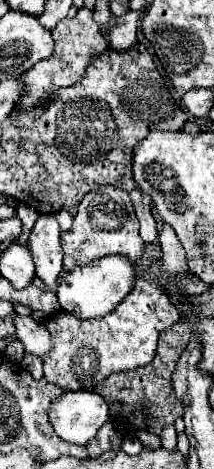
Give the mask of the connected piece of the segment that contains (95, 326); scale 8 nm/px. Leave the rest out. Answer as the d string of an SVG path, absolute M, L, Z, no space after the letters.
M139 279L129 297L125 297L121 305L117 305L117 309L113 309L113 313L107 313L105 317L79 321L79 317L73 317L73 313L65 311L47 315L41 323L51 333L53 349L49 351L49 355L41 357L45 379L59 385L63 391L91 391L97 383L101 383L115 371L137 369L153 361L159 333L179 319L181 313L171 297L167 297L165 289L161 289L157 281L149 279Z

